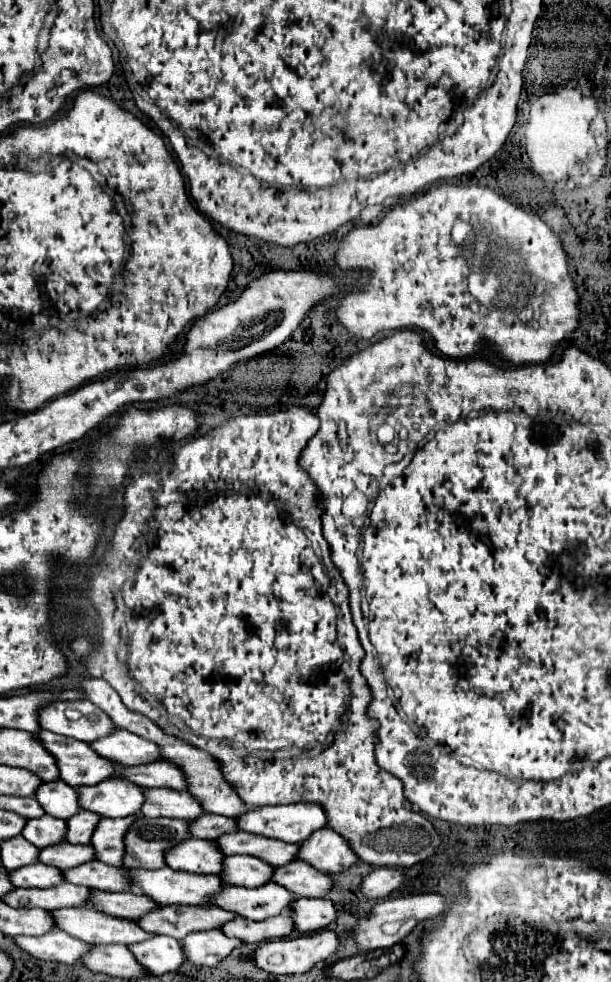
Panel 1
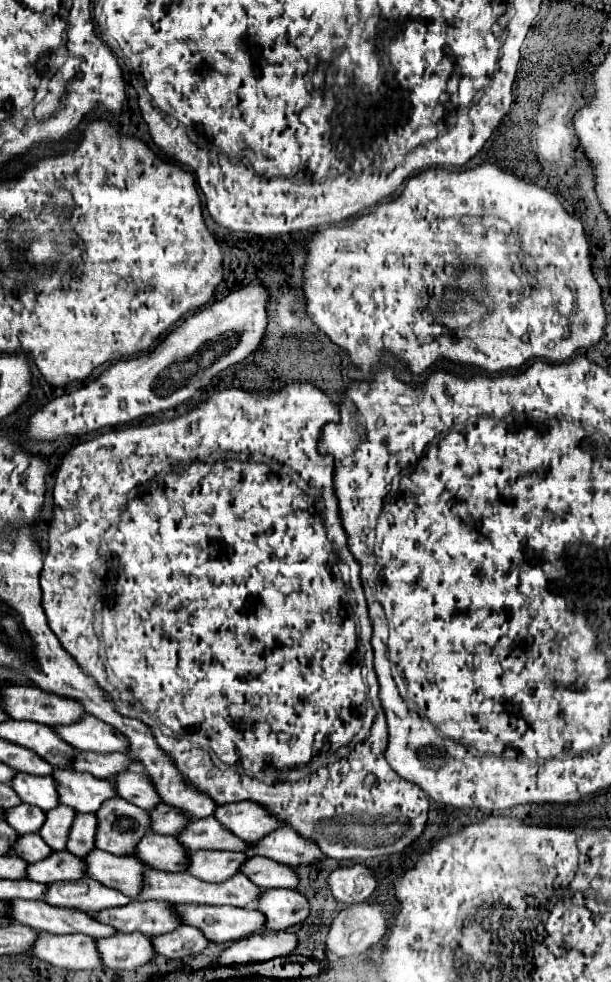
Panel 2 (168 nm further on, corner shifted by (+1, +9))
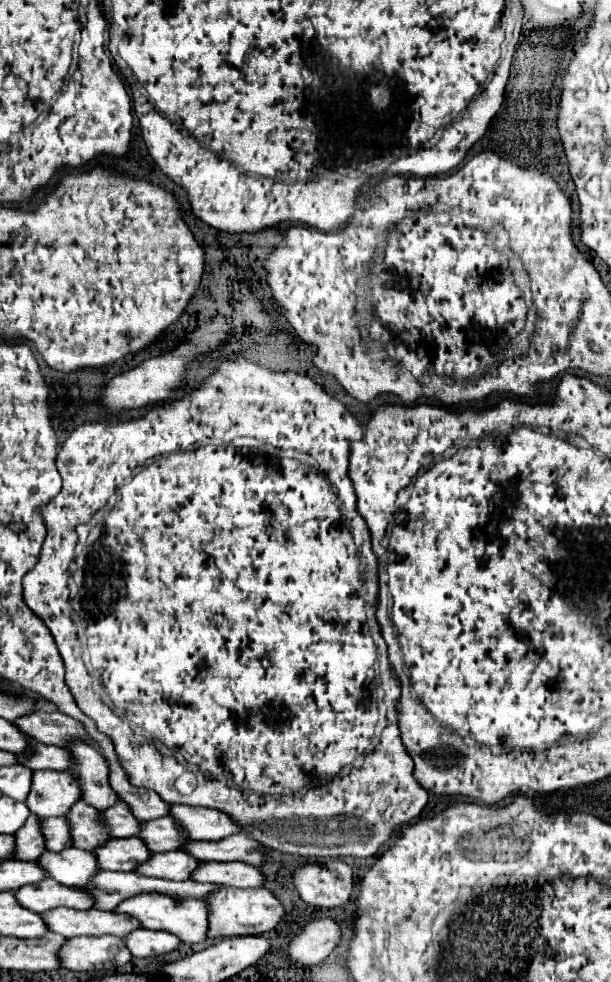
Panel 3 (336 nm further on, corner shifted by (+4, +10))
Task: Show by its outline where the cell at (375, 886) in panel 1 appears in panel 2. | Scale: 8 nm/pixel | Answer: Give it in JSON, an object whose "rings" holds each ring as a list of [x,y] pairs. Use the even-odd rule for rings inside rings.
{"rings":[[[351,865],[331,871],[327,877],[327,887],[335,901],[343,905],[355,905],[363,903],[375,891],[377,881],[367,867]]]}

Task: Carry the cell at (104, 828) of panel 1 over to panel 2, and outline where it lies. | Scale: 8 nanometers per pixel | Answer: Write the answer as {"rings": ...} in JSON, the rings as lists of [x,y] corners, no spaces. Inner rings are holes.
{"rings":[[[77,813],[65,849],[77,857],[85,857],[95,847],[93,845],[95,831],[97,831],[97,817],[93,813]]]}

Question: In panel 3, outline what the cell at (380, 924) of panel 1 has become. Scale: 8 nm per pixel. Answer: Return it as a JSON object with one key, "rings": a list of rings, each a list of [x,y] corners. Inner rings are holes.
{"rings":[[[320,918],[310,922],[290,944],[288,954],[302,964],[318,964],[342,940],[342,928],[334,918]]]}

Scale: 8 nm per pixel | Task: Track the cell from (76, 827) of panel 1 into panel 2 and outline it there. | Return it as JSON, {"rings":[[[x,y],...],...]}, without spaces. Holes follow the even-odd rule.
{"rings":[[[59,805],[45,813],[45,825],[39,829],[37,835],[49,845],[49,849],[61,851],[61,849],[65,849],[65,841],[67,841],[73,817],[75,817],[73,809]]]}

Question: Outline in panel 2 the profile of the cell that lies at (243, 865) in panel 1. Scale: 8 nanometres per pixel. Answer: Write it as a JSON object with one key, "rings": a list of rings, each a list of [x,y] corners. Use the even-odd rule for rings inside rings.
{"rings":[[[189,851],[187,873],[201,881],[221,883],[233,877],[247,857],[233,851]]]}

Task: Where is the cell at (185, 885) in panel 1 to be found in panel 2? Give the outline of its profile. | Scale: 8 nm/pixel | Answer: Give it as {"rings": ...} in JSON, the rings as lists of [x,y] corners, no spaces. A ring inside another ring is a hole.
{"rings":[[[93,849],[89,857],[83,857],[85,861],[85,875],[101,881],[109,889],[117,889],[125,893],[127,897],[135,899],[141,893],[141,877],[145,871],[145,865],[137,861],[135,857],[117,857],[99,849]]]}

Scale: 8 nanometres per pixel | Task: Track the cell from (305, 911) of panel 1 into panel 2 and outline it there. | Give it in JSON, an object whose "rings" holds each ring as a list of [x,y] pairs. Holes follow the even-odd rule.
{"rings":[[[263,889],[255,909],[265,915],[265,929],[269,931],[283,931],[309,915],[307,899],[295,889]]]}

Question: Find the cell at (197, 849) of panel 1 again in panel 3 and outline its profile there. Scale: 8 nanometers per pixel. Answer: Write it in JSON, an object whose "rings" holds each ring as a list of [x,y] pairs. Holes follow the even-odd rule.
{"rings":[[[138,836],[130,838],[110,838],[98,852],[94,852],[102,870],[122,870],[130,872],[140,864],[148,862],[152,852]]]}

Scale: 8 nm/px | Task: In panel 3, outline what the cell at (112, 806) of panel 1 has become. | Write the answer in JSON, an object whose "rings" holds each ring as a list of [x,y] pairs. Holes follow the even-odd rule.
{"rings":[[[38,770],[34,772],[26,806],[40,818],[50,818],[66,816],[78,800],[82,800],[82,784],[76,776],[70,772]]]}

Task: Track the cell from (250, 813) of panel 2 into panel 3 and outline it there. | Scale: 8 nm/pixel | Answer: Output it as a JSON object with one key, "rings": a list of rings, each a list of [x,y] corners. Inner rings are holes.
{"rings":[[[172,806],[172,814],[192,840],[222,840],[242,830],[234,818],[214,808]]]}

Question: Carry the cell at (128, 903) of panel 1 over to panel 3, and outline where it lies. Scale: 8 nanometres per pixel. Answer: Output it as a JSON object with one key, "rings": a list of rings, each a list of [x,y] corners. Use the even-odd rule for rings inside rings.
{"rings":[[[46,878],[38,884],[22,886],[14,896],[24,908],[30,908],[32,912],[38,912],[38,914],[42,914],[46,910],[54,910],[58,906],[76,908],[76,910],[86,910],[86,908],[94,906],[92,892],[58,884],[52,878]]]}

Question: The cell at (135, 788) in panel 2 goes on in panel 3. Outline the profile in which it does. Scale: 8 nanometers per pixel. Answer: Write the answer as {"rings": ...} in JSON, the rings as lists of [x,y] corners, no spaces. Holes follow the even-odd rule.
{"rings":[[[74,744],[74,748],[70,748],[70,752],[72,750],[74,750],[74,758],[78,760],[78,768],[72,768],[70,772],[76,774],[82,780],[82,798],[88,800],[88,804],[94,804],[94,808],[100,808],[100,810],[106,810],[112,804],[118,804],[120,796],[110,786],[110,770],[108,770],[104,754],[98,752],[90,744]]]}

